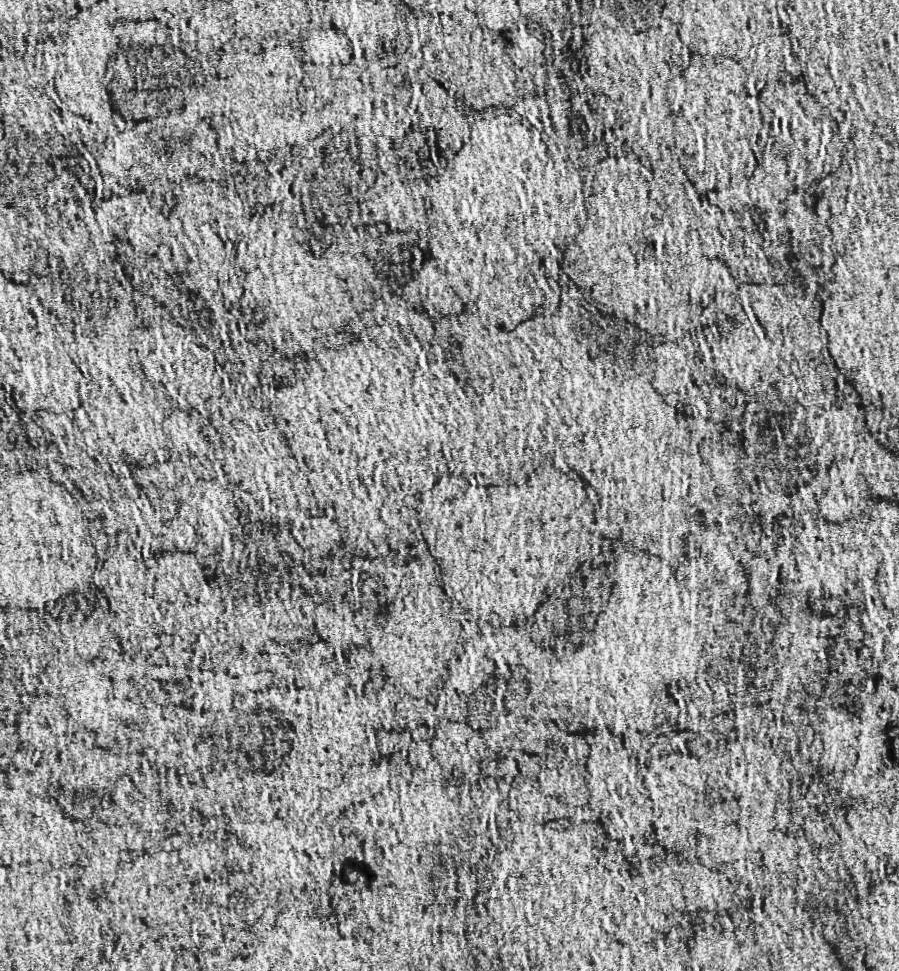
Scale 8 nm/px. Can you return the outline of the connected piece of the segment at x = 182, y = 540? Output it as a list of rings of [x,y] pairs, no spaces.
[[[170,516],[164,522],[160,540],[162,540],[162,546],[170,552],[174,552],[174,550],[194,550],[196,542],[198,542],[198,532],[196,532],[194,526],[184,522],[180,516]]]

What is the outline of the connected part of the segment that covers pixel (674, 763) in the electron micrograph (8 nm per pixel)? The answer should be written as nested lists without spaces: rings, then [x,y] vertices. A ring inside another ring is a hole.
[[[676,752],[676,754],[660,756],[658,760],[654,760],[648,766],[648,770],[642,778],[642,784],[644,784],[646,792],[650,794],[652,802],[666,810],[690,810],[694,806],[696,794],[700,792],[704,782],[706,782],[706,774],[702,770],[702,764],[690,752]]]

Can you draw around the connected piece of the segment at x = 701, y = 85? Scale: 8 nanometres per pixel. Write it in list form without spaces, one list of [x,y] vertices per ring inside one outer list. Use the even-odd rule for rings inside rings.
[[[728,56],[716,60],[700,60],[692,62],[678,78],[666,82],[662,86],[662,104],[666,110],[668,126],[676,140],[676,154],[684,176],[696,186],[696,190],[718,190],[736,186],[746,180],[756,170],[754,146],[760,140],[760,132],[764,126],[764,116],[760,112],[758,100],[746,90],[746,72],[738,62]]]

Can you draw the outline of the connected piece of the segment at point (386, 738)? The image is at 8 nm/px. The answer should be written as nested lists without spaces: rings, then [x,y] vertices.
[[[382,727],[373,730],[375,739],[379,745],[382,755],[388,755],[394,751],[394,746],[391,743],[389,732],[385,731]]]

